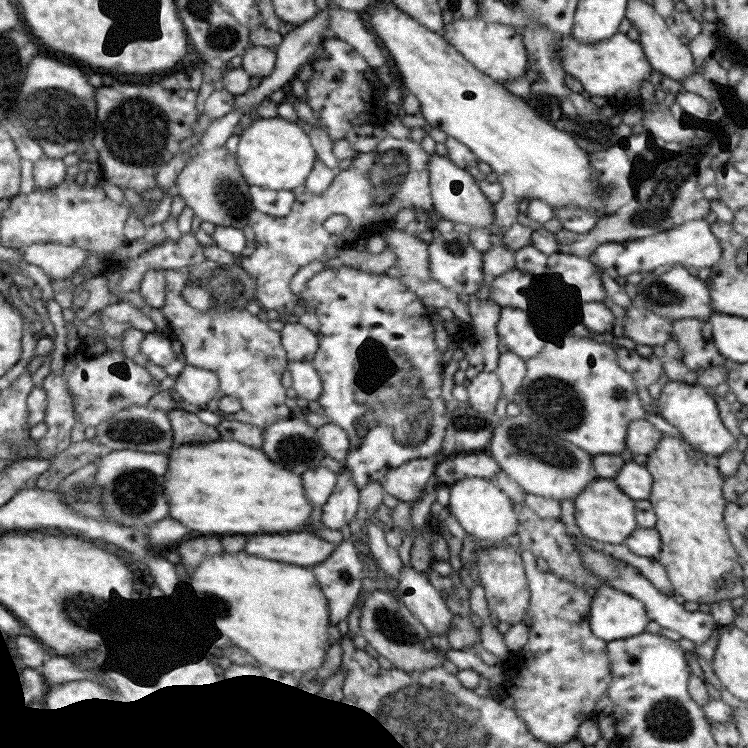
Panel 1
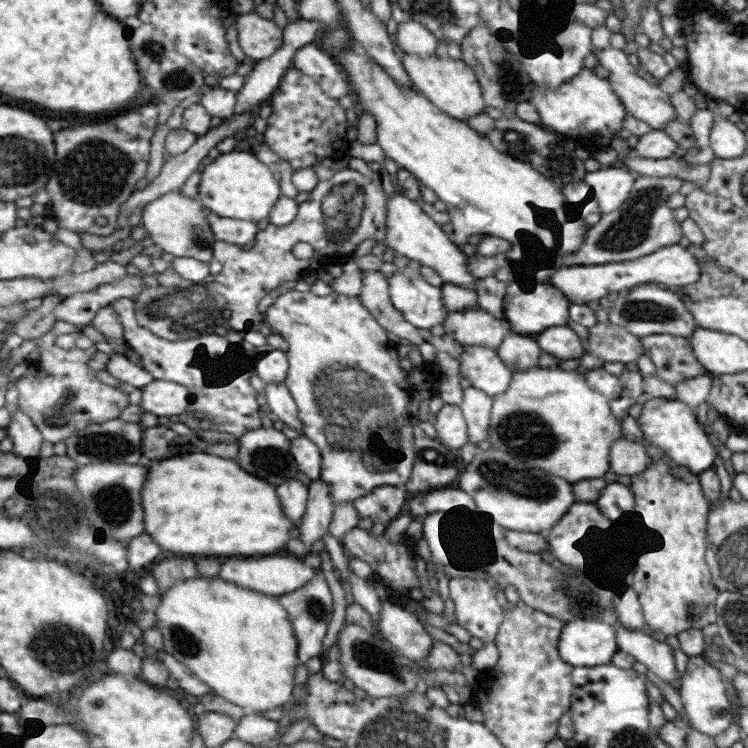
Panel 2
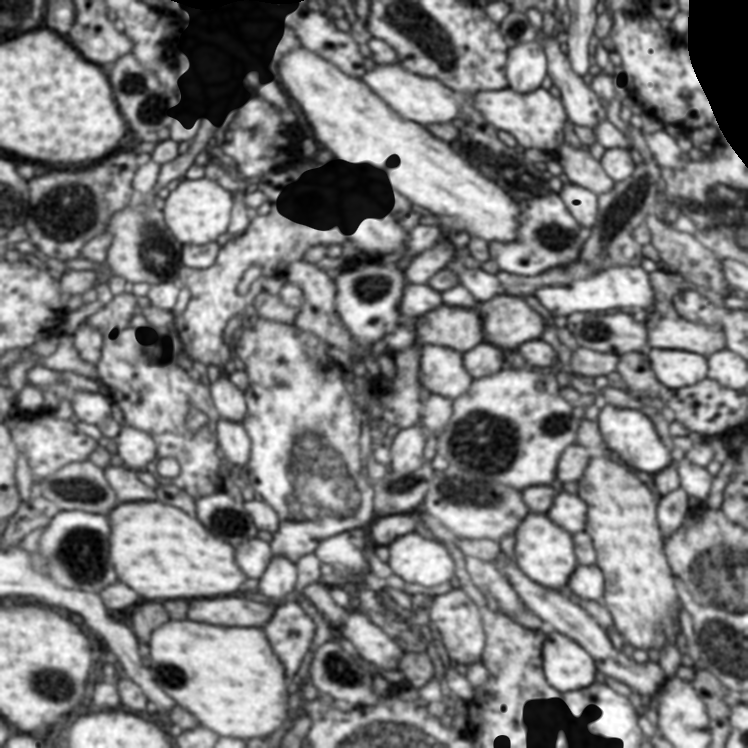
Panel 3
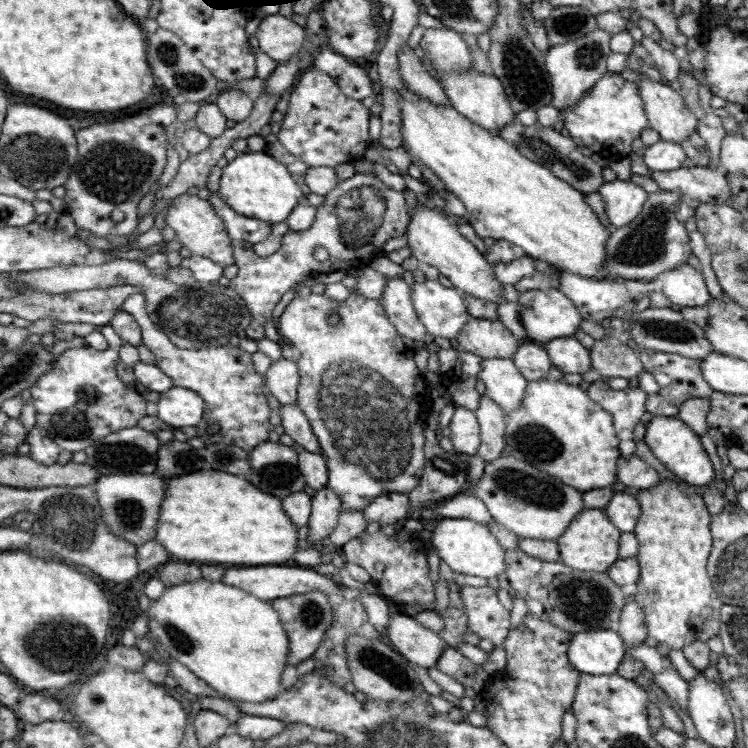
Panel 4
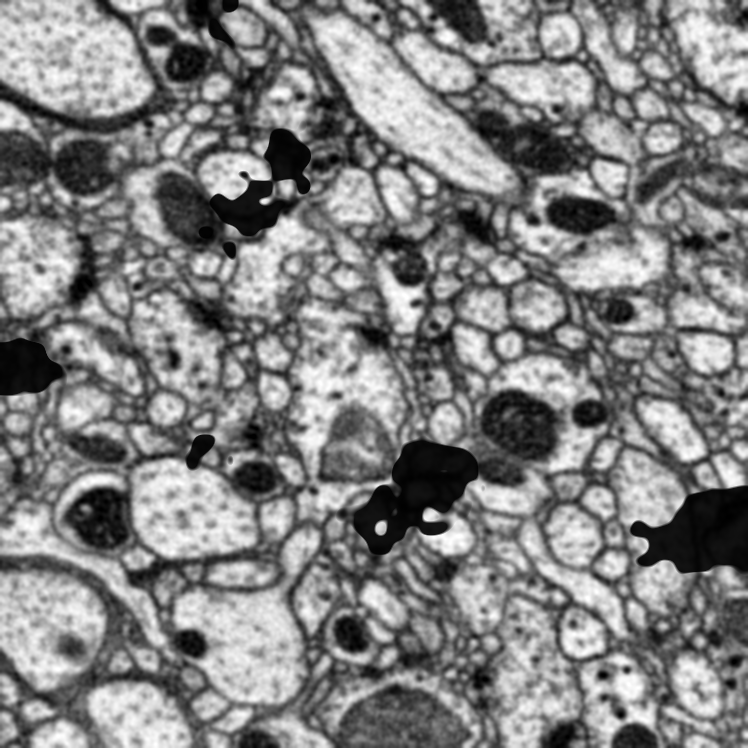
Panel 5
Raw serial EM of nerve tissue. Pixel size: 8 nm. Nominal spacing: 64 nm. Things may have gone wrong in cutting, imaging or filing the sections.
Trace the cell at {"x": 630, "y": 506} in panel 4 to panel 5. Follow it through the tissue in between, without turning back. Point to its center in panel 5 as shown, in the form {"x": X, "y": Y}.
{"x": 598, "y": 499}

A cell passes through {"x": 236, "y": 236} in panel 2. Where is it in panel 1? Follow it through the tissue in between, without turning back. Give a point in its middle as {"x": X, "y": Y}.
{"x": 271, "y": 203}

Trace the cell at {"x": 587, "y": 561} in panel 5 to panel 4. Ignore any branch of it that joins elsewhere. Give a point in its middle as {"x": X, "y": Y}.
{"x": 591, "y": 544}

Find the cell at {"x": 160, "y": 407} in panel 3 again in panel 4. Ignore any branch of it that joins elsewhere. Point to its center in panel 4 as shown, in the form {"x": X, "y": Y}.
{"x": 224, "y": 376}

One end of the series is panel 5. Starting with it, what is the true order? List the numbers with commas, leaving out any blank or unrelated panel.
5, 3, 1, 2, 4

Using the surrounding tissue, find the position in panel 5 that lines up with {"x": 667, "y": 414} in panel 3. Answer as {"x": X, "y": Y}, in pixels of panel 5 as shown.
{"x": 704, "y": 407}

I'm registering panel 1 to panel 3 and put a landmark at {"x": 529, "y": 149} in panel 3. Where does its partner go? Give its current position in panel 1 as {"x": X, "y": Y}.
{"x": 594, "y": 96}

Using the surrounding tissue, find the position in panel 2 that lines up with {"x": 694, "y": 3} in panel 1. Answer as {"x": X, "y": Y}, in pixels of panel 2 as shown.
{"x": 660, "y": 45}

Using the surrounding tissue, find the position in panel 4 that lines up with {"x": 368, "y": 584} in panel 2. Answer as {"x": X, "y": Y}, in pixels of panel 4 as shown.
{"x": 370, "y": 588}

